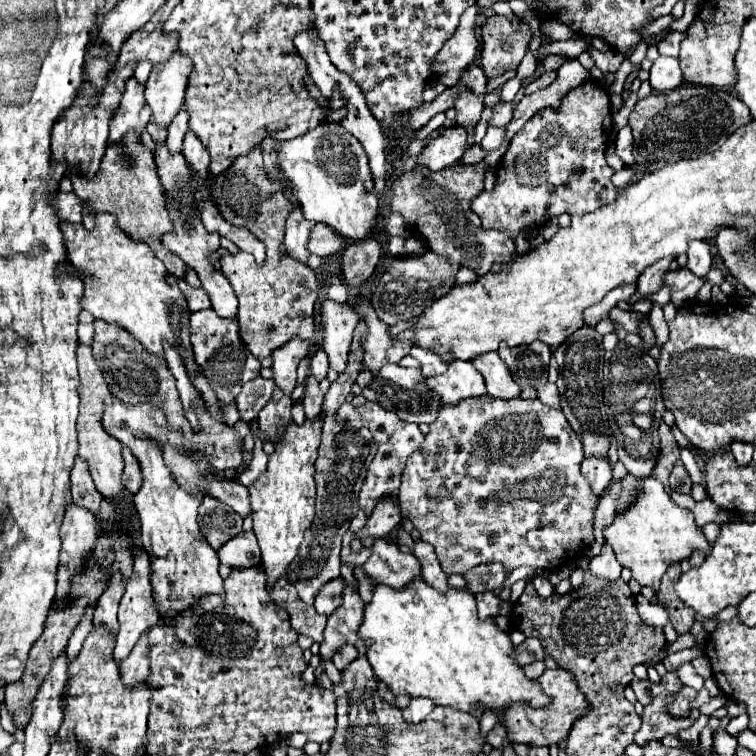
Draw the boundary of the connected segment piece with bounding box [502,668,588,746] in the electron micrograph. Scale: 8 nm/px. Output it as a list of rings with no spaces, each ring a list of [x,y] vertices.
[[[562,668],[544,670],[544,674],[536,678],[536,682],[542,686],[544,694],[552,698],[552,702],[542,708],[532,708],[530,704],[524,704],[524,702],[512,702],[508,708],[502,710],[502,722],[508,730],[510,742],[520,742],[528,746],[552,746],[562,742],[568,736],[572,722],[584,714],[588,704],[584,694],[578,690],[574,676]]]

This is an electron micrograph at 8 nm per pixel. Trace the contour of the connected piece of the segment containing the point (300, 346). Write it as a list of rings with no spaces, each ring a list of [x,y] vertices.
[[[294,338],[288,344],[284,344],[284,348],[278,348],[272,354],[274,382],[286,396],[290,396],[292,390],[296,388],[296,366],[308,354],[308,348],[310,348],[310,342]]]

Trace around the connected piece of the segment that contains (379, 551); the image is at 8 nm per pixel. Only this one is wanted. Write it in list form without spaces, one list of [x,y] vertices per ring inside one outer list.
[[[374,538],[364,570],[380,584],[402,588],[412,576],[420,574],[420,564],[412,554],[402,554],[398,546],[390,544],[386,538]]]

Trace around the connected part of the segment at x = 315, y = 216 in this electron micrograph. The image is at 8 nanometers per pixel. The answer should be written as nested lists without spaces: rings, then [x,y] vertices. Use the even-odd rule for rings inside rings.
[[[322,120],[312,132],[278,142],[270,156],[276,162],[282,180],[292,184],[292,194],[306,220],[332,226],[346,242],[370,236],[376,220],[378,198],[372,190],[374,182],[364,148],[354,136],[350,136],[350,132],[340,130],[336,122]]]

